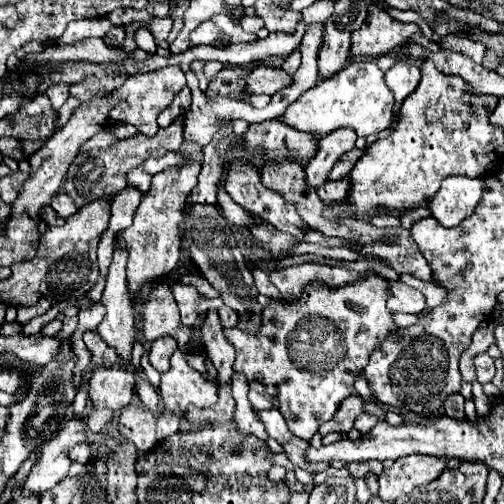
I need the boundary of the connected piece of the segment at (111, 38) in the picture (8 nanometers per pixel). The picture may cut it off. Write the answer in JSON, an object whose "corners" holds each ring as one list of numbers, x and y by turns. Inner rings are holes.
{"corners":[[113,26,113,28,103,36,103,42,105,42,109,48,119,48,119,46,123,46,125,36,127,36,127,28,125,28,125,26]]}

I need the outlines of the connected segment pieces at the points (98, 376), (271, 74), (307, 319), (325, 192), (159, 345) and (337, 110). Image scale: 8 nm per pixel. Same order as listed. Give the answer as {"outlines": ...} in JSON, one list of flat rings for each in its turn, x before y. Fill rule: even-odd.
{"outlines":[[[97,368,91,382,89,394,95,408,111,408,113,412,123,410,135,392,135,374,121,368]],[[257,66,247,72,245,80,245,90,249,94,275,94,277,90,285,88,291,82,291,76,281,72,279,68,269,68,269,66]],[[367,272,365,280,355,280,353,284,345,284,341,288,305,288,305,292,301,292,301,300,283,302,269,298,267,308,261,312,261,326,257,332,251,334,241,328,223,328,225,338,237,350,233,370,243,374,247,380,257,380,263,386,275,386,281,402,281,414,289,430,309,442,319,426,335,416,339,404,351,396,353,382,363,372,371,352,381,344,381,340,385,340,385,336,399,332,393,312,385,306,387,298,389,280,375,272]],[[349,178,327,182,321,188,317,188,317,194,325,204,337,204,347,196,347,190,349,190]],[[163,336,161,340,151,342,149,360,151,360,153,368,157,368,159,372,167,372,169,370,169,356,173,354,175,348,177,348,177,342,171,336]],[[357,58,341,72,331,76,329,80,319,82,311,90,307,90,299,100,295,100,283,114,283,122,315,134,317,138,325,136,331,130,351,126,357,136,379,134,393,122,393,92,385,84,383,70,377,66,373,58]]]}

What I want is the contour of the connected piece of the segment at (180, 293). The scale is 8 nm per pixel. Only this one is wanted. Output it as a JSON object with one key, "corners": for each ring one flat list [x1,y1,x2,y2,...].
{"corners":[[171,284,171,292,175,296,175,302,181,310,181,322,185,326,193,326,199,320,199,312,203,310,203,300,199,300,199,292,193,284]]}

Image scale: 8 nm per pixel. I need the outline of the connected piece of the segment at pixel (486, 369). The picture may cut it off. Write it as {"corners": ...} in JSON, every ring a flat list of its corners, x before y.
{"corners":[[485,352,473,356,473,366,475,366,475,374,477,374,477,380,481,384,487,384,493,380,495,376,495,366,493,366,493,358]]}

